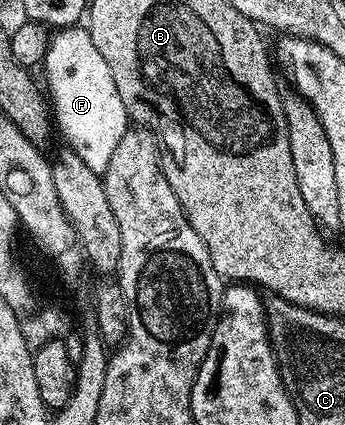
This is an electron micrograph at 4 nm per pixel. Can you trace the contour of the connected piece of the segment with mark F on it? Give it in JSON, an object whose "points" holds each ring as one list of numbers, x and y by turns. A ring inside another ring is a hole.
{"points":[[67,26,60,31,63,33,55,45,52,43,46,49,41,64,42,67,47,67,46,91,49,93,55,88,49,94,54,123,58,130,60,128,63,131,64,138,75,147,72,148,74,155,87,162,91,160,90,156,95,156,103,147,108,147,112,139,111,111,117,108,117,104,113,99,111,75,101,54,97,54,97,46,93,46,91,37,82,27,75,27,79,26]]}

